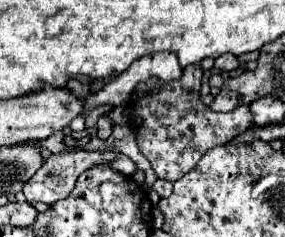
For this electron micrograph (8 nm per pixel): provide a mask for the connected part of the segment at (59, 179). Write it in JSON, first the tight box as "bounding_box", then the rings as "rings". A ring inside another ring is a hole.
{"bounding_box":[23,151,117,205],"rings":[[[69,151],[51,155],[43,167],[23,187],[27,201],[41,201],[53,205],[71,193],[77,177],[99,163],[111,163],[117,159],[117,151]]]}

